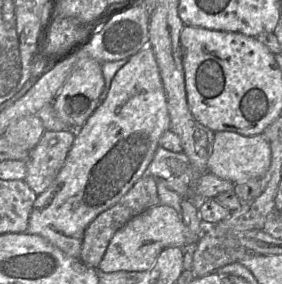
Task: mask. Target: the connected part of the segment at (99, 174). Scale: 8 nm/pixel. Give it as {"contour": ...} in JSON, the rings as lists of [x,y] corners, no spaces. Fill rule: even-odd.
{"contour":[[[150,45],[141,49],[138,53],[128,58],[127,63],[114,76],[109,92],[105,100],[97,106],[94,112],[89,116],[86,122],[75,132],[75,139],[66,156],[63,166],[57,174],[51,185],[41,194],[39,194],[33,204],[31,213],[29,215],[27,233],[36,234],[52,245],[59,248],[66,255],[79,258],[83,235],[86,227],[103,211],[115,205],[129,190],[130,188],[146,174],[146,169],[154,158],[156,149],[159,146],[159,140],[163,133],[170,129],[170,117],[167,109],[166,95],[161,80],[159,67],[155,59],[154,52]]]}

